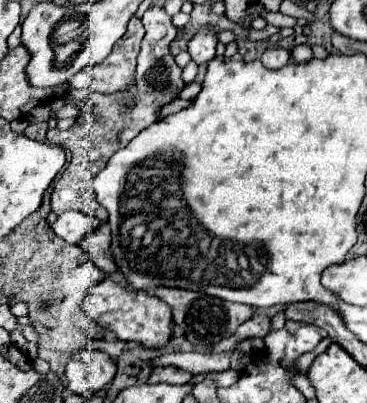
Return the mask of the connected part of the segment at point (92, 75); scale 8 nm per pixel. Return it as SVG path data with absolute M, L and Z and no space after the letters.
M134 16L126 34L116 42L110 56L100 66L90 66L70 78L70 88L88 88L94 92L112 94L132 84L136 70L136 56L140 52L140 40L144 36L142 22Z

